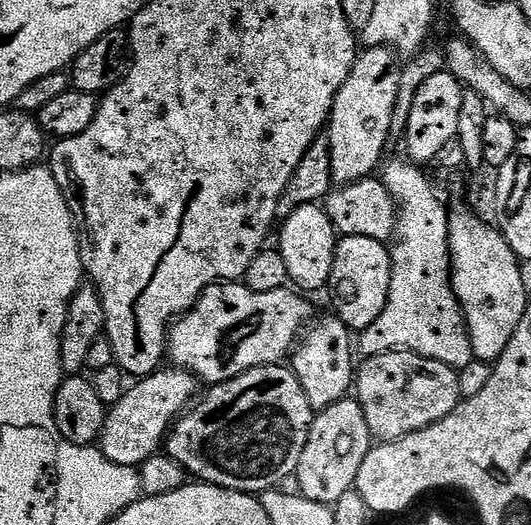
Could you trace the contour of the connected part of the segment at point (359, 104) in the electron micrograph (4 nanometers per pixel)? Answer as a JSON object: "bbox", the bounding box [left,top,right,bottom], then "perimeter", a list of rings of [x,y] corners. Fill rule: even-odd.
{"bbox":[328,48,403,185],"perimeter":[[[366,48],[359,55],[344,86],[336,94],[334,109],[330,112],[328,121],[335,185],[355,184],[358,180],[367,179],[373,173],[370,171],[374,167],[377,169],[387,155],[386,143],[391,143],[392,140],[392,114],[396,110],[396,98],[400,94],[403,69],[397,59],[399,57],[393,48]]]}

